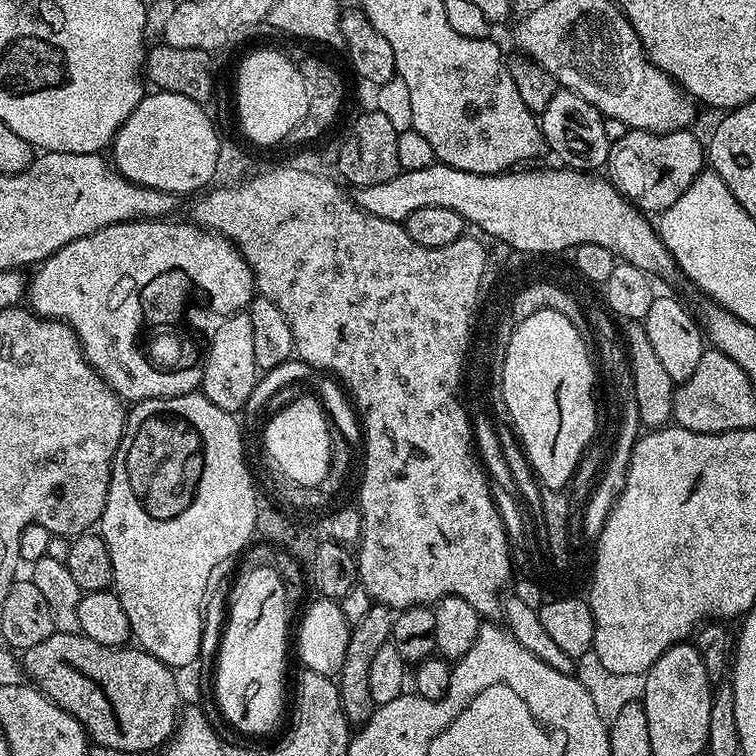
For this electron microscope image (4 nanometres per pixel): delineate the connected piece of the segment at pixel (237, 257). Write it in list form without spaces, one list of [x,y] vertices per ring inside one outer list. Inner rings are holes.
[[[167,219],[162,220],[129,220],[122,224],[111,224],[102,230],[98,230],[94,234],[90,234],[86,238],[78,238],[74,242],[70,242],[43,261],[35,269],[36,273],[31,273],[28,282],[28,291],[26,293],[27,303],[30,305],[31,311],[38,316],[60,320],[63,324],[68,324],[76,331],[76,336],[80,340],[80,348],[84,351],[84,356],[88,359],[88,365],[91,366],[101,376],[105,382],[115,390],[116,395],[125,402],[139,402],[142,400],[157,400],[163,396],[181,396],[187,392],[195,392],[201,387],[202,381],[197,376],[192,376],[192,362],[187,363],[188,372],[182,366],[175,368],[170,372],[155,368],[150,361],[144,357],[145,349],[142,344],[132,344],[132,324],[120,324],[120,320],[108,320],[108,316],[132,316],[132,312],[136,312],[136,292],[140,292],[140,288],[144,288],[144,284],[148,284],[148,280],[160,280],[160,276],[164,276],[164,280],[191,279],[197,284],[203,285],[205,291],[212,292],[212,284],[248,284],[248,275],[252,273],[250,266],[244,260],[244,255],[236,249],[236,245],[231,244],[225,236],[217,236],[214,232],[209,232],[207,228],[199,227],[191,222],[185,224],[168,224]]]

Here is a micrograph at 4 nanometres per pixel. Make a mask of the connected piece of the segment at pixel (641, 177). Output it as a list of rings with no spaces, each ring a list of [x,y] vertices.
[[[629,128],[621,133],[617,140],[615,137],[611,141],[606,176],[631,204],[645,214],[659,214],[674,206],[674,202],[686,194],[697,174],[705,171],[706,148],[695,136],[695,131],[658,133]]]

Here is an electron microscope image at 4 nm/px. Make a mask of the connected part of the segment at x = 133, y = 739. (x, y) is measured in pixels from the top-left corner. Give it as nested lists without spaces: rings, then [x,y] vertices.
[[[53,632],[46,642],[23,649],[22,663],[27,679],[47,694],[62,710],[66,710],[83,726],[93,745],[132,752],[152,752],[168,743],[181,711],[177,673],[139,646],[102,646],[83,632]]]

